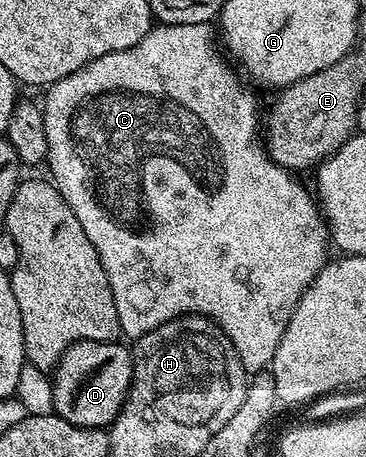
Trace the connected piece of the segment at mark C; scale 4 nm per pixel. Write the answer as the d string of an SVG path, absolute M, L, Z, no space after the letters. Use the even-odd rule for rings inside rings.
M156 23L149 34L137 42L137 46L129 46L129 50L117 50L113 54L101 54L101 58L93 58L93 62L81 66L81 70L73 70L73 74L50 85L46 89L47 97L41 100L47 143L45 164L51 167L51 183L61 198L65 198L69 210L77 214L81 230L85 230L89 242L93 242L101 258L101 266L113 290L120 333L124 337L138 338L165 322L176 320L178 316L207 316L229 338L237 350L237 358L241 358L243 369L248 374L254 374L270 365L297 302L315 281L324 264L328 263L329 233L312 189L308 185L306 188L294 171L288 171L267 155L261 139L259 104L254 94L235 77L234 70L223 61L224 53L217 47L217 36L213 28L211 33L211 28L210 23Z

